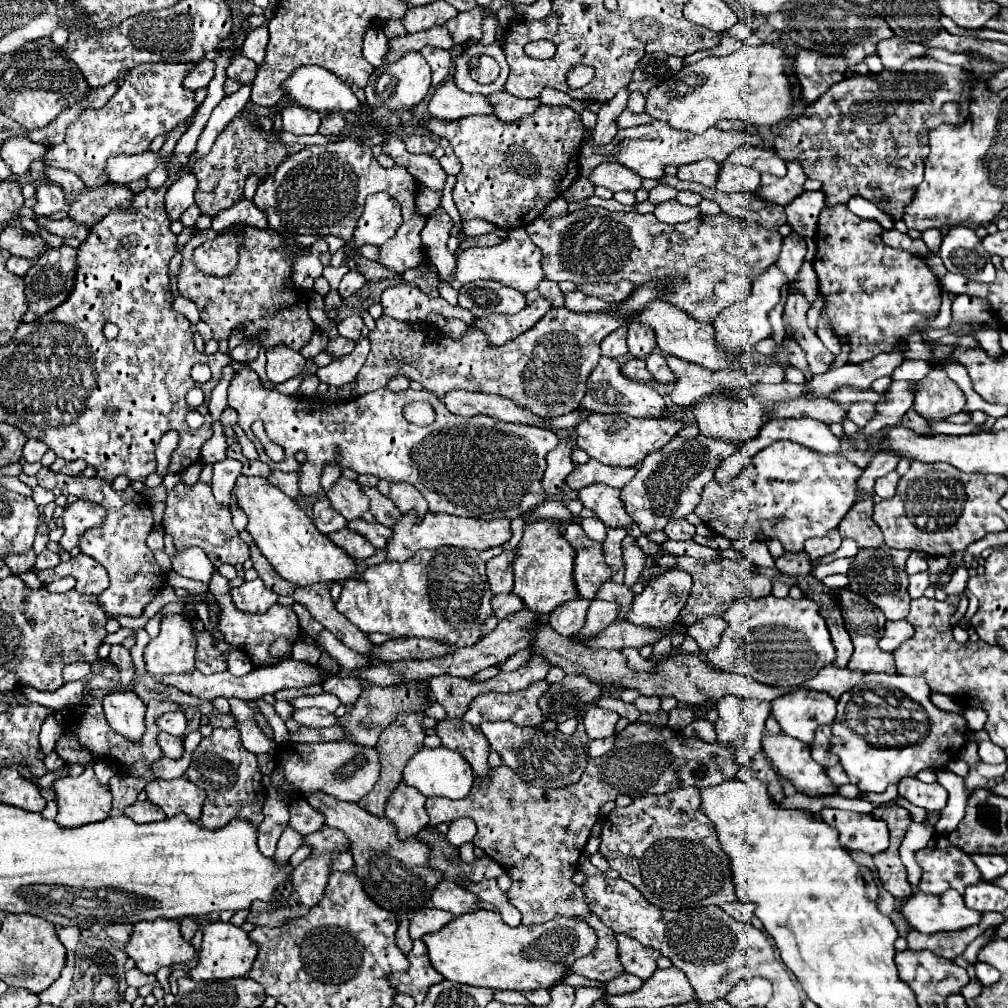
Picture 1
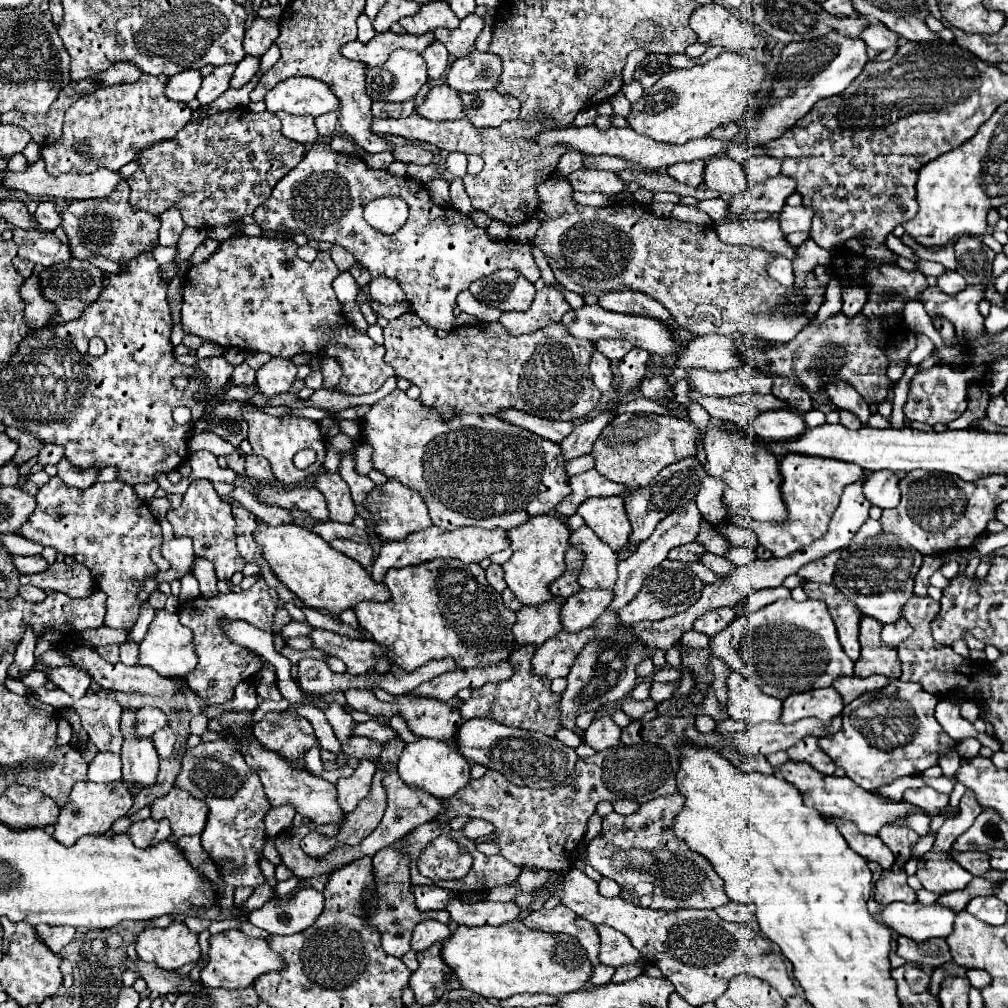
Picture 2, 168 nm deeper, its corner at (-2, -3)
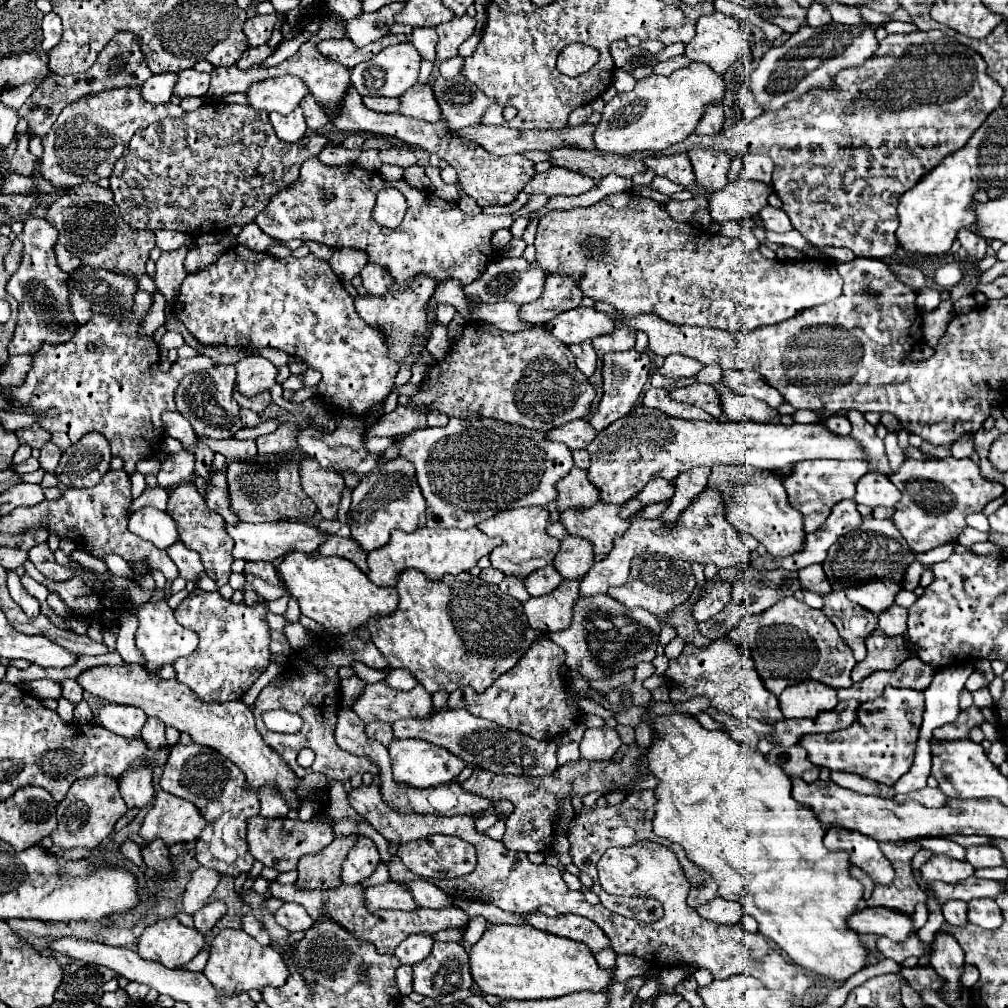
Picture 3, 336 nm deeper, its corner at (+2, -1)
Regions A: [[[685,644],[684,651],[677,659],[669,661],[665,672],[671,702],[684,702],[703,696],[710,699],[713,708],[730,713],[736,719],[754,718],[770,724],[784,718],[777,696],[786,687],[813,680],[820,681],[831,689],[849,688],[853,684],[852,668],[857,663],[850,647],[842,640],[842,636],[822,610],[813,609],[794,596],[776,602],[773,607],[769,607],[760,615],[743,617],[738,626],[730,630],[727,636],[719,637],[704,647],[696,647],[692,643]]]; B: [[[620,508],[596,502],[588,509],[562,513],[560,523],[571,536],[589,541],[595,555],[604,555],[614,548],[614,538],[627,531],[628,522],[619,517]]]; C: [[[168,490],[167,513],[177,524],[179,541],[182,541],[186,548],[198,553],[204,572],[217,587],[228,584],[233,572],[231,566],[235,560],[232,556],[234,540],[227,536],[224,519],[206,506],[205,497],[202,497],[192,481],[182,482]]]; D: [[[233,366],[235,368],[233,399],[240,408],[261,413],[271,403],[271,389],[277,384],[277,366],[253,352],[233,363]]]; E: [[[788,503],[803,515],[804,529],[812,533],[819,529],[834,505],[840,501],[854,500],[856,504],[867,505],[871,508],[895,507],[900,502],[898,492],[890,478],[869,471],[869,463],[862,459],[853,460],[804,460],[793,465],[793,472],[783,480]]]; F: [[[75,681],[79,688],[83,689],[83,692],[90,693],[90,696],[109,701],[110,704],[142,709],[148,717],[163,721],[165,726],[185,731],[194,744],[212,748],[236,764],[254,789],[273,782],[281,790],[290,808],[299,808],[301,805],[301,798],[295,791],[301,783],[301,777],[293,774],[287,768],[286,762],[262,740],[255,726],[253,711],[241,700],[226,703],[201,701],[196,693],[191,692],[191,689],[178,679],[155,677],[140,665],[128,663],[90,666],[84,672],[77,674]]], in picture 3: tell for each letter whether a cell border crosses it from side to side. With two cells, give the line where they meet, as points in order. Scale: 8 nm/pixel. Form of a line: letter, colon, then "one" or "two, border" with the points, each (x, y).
A: two, border (727, 635), (734, 643), (741, 645), (749, 653), (763, 685), (776, 696)
B: one
C: one
D: two, border (235, 387), (246, 396), (253, 396), (265, 388), (270, 390)
E: two, border (869, 471), (855, 484), (853, 499)
F: one

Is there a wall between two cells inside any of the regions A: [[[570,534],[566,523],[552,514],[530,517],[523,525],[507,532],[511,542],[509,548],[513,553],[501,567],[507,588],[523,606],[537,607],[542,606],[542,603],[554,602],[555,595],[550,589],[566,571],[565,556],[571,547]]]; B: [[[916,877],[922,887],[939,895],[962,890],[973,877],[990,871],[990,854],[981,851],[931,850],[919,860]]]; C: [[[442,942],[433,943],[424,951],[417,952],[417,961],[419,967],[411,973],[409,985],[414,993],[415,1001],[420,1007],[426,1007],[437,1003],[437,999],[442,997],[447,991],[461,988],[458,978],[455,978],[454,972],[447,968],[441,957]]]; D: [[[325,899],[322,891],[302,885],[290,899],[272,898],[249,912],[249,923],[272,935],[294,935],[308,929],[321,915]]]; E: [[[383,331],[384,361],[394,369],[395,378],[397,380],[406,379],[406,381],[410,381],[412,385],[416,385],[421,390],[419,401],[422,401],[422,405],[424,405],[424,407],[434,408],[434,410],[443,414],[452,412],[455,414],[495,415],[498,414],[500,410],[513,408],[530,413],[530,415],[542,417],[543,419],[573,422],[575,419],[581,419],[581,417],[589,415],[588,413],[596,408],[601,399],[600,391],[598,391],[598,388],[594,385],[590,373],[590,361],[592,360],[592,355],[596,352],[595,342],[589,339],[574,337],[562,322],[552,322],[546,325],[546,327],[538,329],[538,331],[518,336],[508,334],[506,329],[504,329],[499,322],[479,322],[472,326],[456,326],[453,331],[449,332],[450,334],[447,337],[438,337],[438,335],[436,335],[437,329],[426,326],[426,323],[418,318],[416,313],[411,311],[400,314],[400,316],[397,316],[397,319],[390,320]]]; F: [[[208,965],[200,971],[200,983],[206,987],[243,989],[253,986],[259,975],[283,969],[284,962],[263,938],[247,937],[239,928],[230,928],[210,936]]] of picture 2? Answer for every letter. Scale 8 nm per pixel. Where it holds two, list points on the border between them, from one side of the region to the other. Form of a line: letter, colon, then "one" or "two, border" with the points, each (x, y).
A: one
B: two, border (951, 851), (950, 853), (953, 858), (973, 876)
C: one
D: one
E: one
F: one

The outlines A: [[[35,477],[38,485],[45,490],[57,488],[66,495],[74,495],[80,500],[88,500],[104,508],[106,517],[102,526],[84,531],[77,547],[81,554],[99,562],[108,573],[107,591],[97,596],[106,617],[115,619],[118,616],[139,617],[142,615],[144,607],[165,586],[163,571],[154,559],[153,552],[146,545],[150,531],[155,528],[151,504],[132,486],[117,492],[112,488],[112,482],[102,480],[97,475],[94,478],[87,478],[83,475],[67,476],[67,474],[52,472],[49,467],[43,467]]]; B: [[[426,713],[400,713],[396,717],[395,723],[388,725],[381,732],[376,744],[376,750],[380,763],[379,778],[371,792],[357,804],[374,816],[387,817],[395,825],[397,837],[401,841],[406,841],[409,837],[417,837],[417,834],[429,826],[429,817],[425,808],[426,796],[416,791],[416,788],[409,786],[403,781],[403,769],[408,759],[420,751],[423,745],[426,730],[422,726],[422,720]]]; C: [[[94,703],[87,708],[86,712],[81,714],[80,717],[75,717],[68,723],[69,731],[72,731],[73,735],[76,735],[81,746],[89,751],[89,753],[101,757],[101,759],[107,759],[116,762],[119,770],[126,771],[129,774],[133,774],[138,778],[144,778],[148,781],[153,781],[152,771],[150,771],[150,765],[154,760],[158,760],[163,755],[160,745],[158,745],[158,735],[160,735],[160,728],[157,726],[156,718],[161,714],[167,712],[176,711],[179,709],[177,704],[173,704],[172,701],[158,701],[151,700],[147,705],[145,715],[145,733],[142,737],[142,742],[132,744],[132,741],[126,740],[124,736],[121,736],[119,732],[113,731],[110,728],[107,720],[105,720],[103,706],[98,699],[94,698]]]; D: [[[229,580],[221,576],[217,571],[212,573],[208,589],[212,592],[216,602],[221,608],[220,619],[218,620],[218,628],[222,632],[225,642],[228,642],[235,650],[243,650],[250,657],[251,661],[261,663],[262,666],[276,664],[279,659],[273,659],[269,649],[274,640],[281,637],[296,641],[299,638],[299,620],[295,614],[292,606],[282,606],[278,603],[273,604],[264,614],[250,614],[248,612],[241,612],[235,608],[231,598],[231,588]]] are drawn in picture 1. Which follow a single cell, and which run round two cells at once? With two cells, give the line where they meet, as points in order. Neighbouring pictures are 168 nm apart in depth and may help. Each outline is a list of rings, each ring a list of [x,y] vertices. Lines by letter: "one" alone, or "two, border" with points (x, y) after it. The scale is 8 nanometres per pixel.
A: one
B: two, border (402, 781), (389, 795), (385, 803), (385, 816)
C: one
D: one

